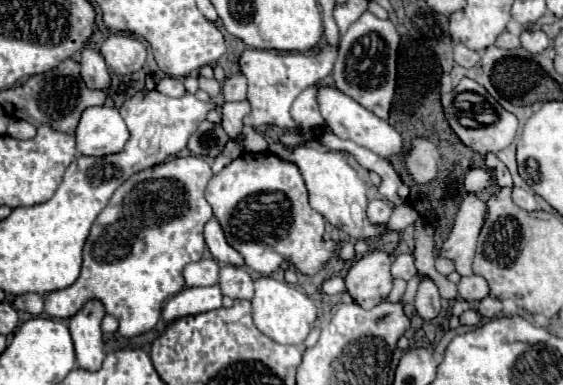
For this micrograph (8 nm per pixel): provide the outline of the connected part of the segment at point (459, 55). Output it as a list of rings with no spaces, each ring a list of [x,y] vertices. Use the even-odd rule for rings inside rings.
[[[464,44],[454,46],[454,62],[456,64],[460,64],[464,68],[472,68],[478,60],[480,60],[480,52],[474,52],[474,50],[466,48]]]

